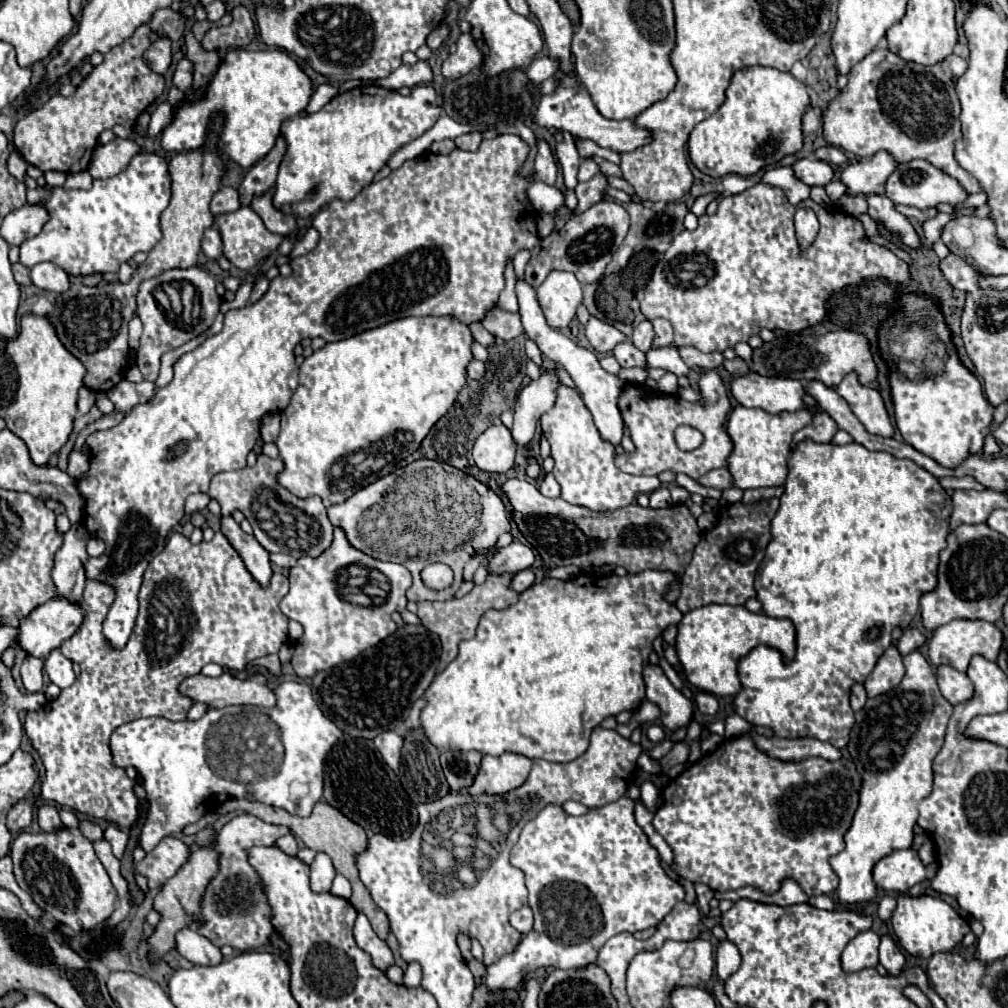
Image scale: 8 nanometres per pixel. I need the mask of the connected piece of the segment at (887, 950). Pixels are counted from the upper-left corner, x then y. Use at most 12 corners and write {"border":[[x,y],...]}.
{"border":[[890,935],[882,937],[880,963],[890,975],[904,967],[904,955]]}

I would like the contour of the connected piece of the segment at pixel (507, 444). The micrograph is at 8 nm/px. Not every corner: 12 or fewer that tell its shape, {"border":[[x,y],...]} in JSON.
{"border":[[490,425],[474,443],[474,463],[486,473],[514,465],[508,427]]}

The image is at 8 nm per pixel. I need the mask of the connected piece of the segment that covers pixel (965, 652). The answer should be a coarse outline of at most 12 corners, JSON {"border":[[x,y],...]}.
{"border":[[956,619],[928,639],[934,665],[966,671],[974,655],[996,661],[994,623]]}

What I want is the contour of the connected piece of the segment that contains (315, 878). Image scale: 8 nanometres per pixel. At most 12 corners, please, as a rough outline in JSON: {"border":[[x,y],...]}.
{"border":[[328,855],[310,865],[310,889],[330,893],[336,871]]}

